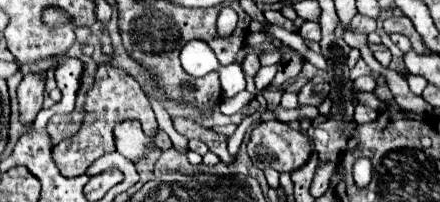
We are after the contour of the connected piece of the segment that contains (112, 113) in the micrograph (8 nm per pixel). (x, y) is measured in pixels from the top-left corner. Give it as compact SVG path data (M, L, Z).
M101 64L97 66L95 72L95 84L87 92L85 98L85 116L81 122L81 128L77 134L71 138L65 138L57 146L53 146L53 160L59 168L59 172L67 178L81 176L85 170L103 154L109 154L115 150L115 140L113 140L113 126L123 120L139 120L147 130L157 128L157 118L149 106L149 100L145 92L141 90L139 84L127 84L127 74L121 68L115 68L111 64Z

